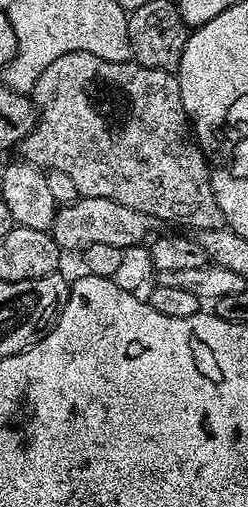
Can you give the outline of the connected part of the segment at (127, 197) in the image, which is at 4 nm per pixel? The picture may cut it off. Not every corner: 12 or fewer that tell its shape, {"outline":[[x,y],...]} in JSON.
{"outline":[[63,53],[24,162],[226,226],[174,72]]}

